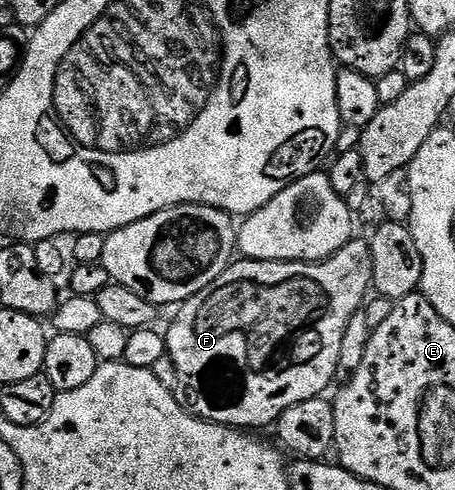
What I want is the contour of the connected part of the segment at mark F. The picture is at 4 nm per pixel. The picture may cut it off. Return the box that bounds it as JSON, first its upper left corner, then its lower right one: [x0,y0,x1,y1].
[165,237,373,429]

